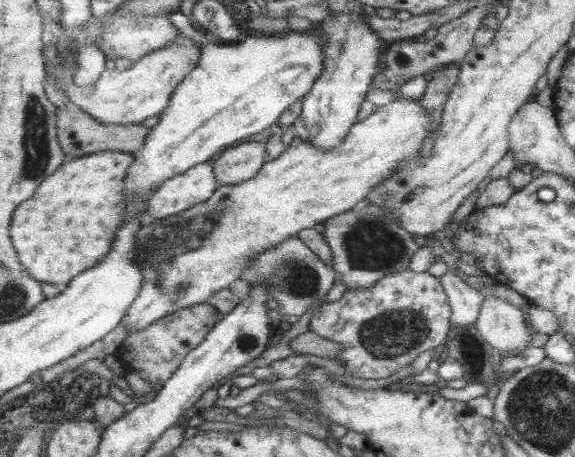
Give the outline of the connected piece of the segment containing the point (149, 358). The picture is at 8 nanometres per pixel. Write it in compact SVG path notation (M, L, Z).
M207 302L171 313L156 321L148 330L130 333L116 354L128 370L136 370L152 384L165 384L179 371L190 352L207 340L208 334L218 325L216 315L220 312L215 305Z

